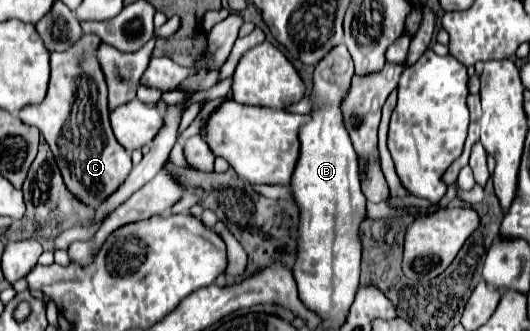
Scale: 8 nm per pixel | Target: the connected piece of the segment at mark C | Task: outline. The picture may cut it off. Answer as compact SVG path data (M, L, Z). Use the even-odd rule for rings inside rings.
M84 35L78 47L66 49L64 53L52 53L52 73L46 99L38 105L28 105L18 111L20 119L38 127L46 143L52 147L66 187L92 209L98 209L100 203L112 191L116 191L116 187L120 187L132 169L130 155L118 145L108 123L106 81L94 55L98 43L98 35ZM66 125L70 125L74 133L62 133L62 127Z

